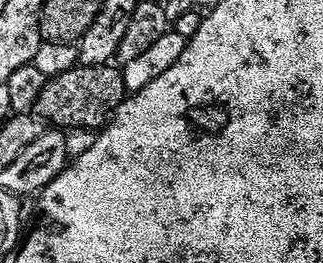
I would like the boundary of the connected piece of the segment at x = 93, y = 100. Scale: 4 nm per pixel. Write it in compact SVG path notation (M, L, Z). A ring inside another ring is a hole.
M116 64L106 66L71 66L66 72L47 79L45 86L38 93L34 107L37 118L56 128L69 128L79 122L89 122L95 128L103 127L111 118L118 104L123 102L126 91L120 75L121 67Z

